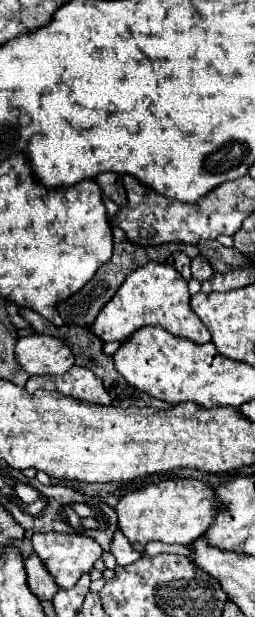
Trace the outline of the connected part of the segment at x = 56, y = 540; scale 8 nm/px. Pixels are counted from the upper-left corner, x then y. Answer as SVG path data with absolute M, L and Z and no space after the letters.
M56 531L34 533L32 547L38 553L38 557L44 561L48 571L52 573L52 577L60 589L74 587L84 573L90 573L96 559L102 555L102 547L92 537L78 535L78 533L56 533Z

